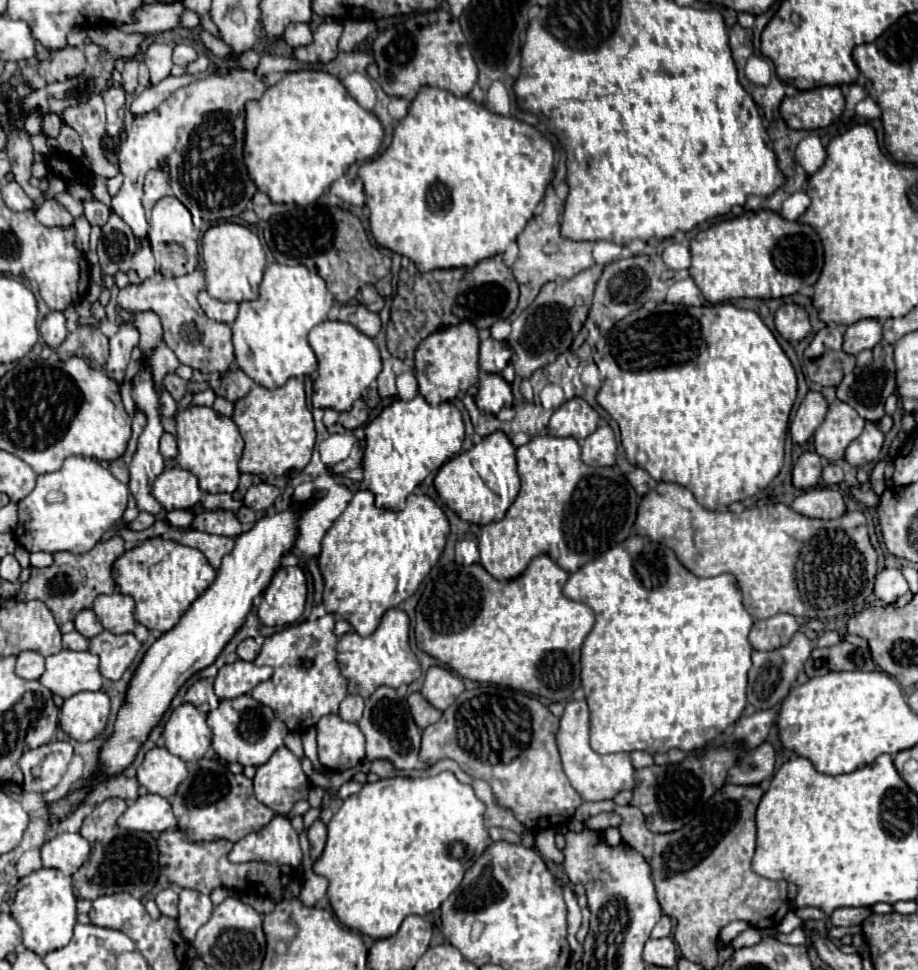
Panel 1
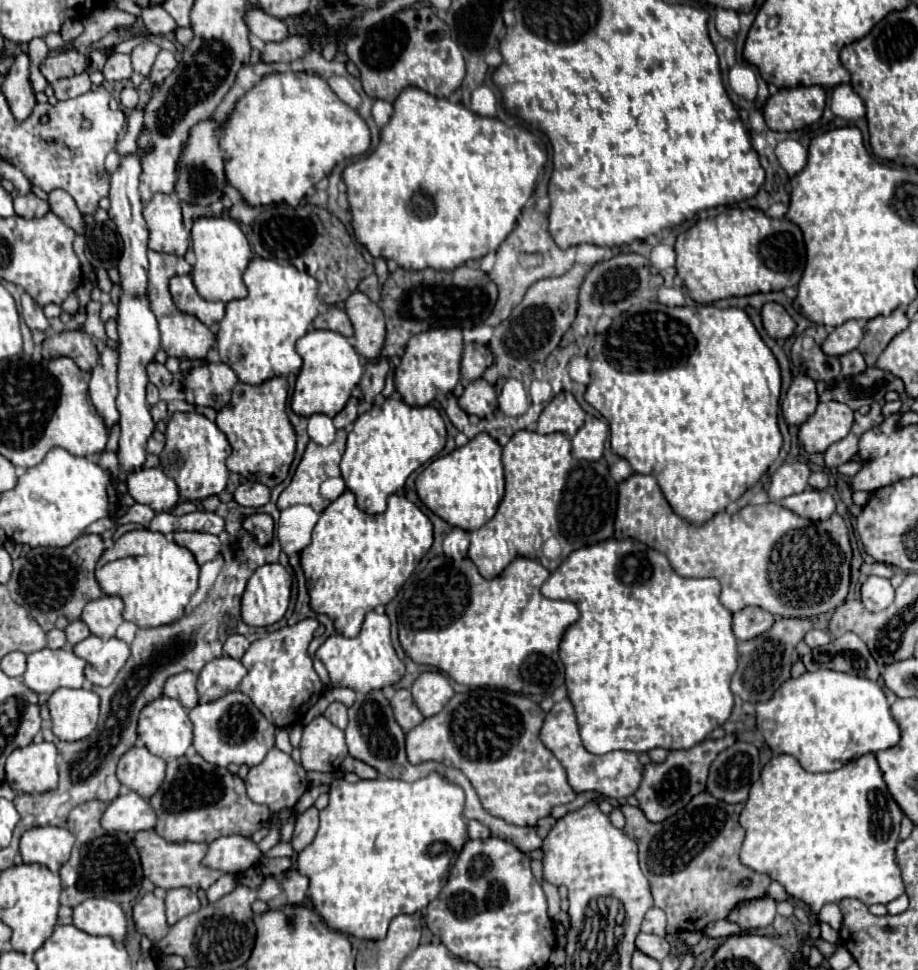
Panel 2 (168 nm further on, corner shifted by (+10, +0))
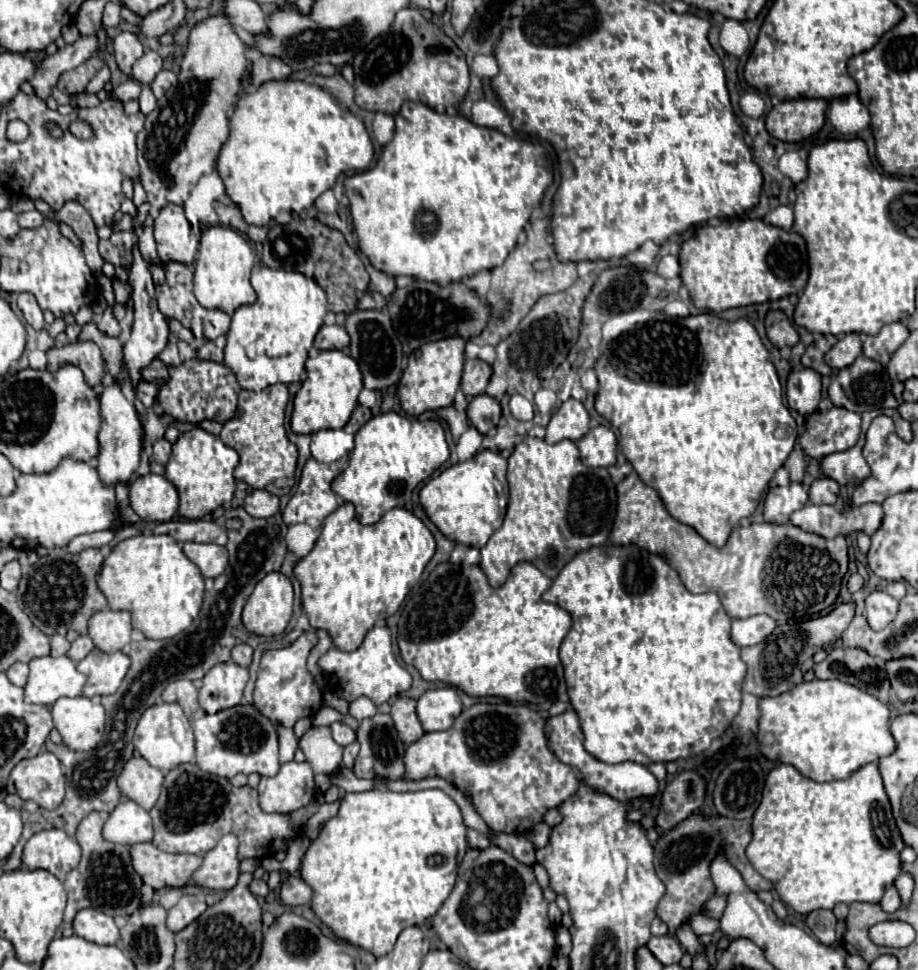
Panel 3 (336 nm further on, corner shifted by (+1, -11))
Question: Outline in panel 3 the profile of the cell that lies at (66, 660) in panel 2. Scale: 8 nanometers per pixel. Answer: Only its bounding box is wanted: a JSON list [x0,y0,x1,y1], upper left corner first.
[25,656,85,706]

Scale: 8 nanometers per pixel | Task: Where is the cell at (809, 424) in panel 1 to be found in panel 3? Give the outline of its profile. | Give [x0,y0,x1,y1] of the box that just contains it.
[787,368,821,416]

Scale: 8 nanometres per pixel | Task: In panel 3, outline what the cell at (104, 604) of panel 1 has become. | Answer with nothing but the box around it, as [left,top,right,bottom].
[89,610,131,652]

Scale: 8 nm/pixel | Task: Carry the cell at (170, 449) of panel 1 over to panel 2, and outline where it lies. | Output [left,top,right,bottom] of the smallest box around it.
[146,431,164,455]

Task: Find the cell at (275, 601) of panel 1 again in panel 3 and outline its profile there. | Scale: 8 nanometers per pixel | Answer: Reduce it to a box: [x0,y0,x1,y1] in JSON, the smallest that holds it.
[243,572,293,636]

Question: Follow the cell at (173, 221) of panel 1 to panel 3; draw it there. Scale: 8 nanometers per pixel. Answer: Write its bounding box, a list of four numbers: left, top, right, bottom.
[155,204,197,264]

